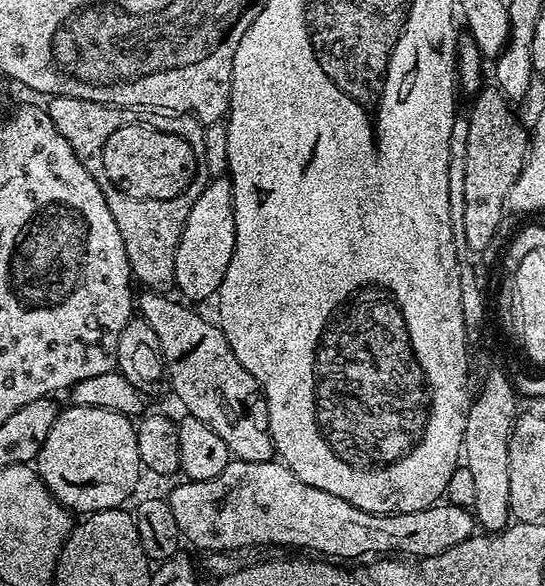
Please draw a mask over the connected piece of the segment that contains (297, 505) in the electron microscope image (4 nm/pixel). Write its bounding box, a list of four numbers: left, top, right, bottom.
[169,458,477,562]

